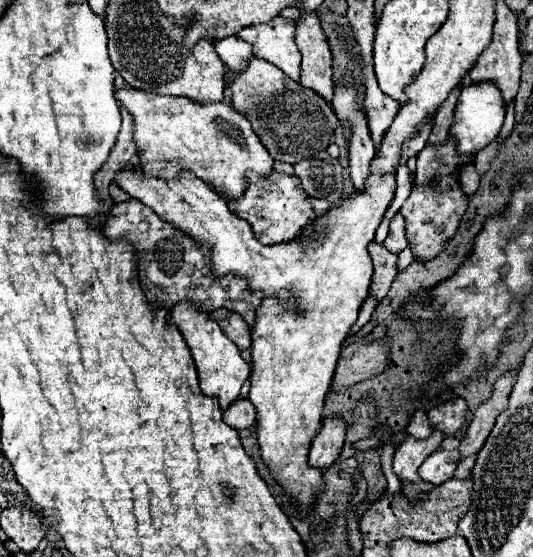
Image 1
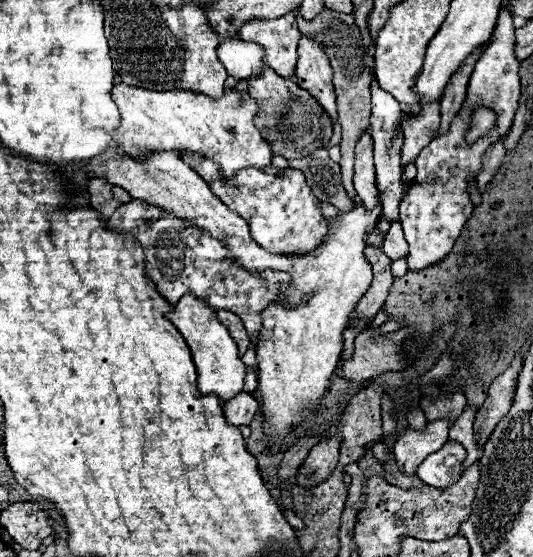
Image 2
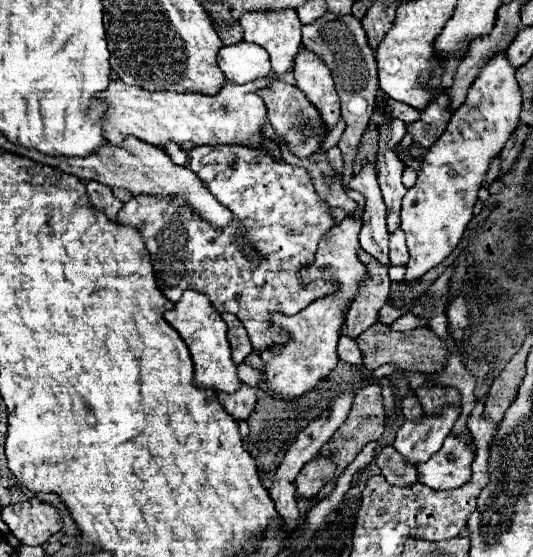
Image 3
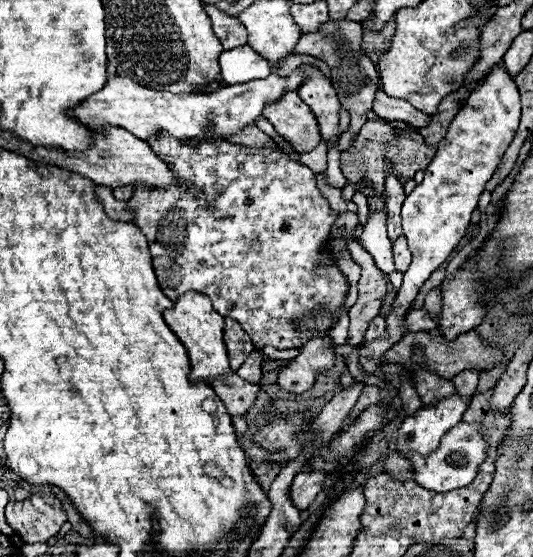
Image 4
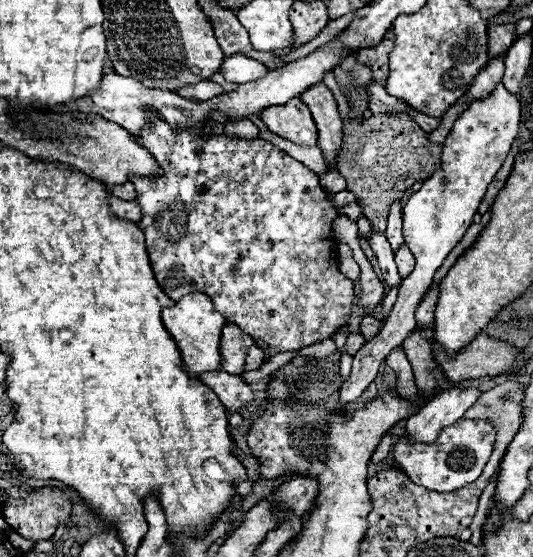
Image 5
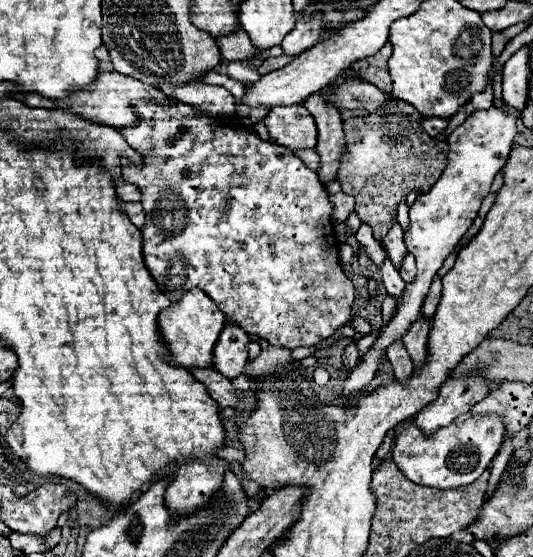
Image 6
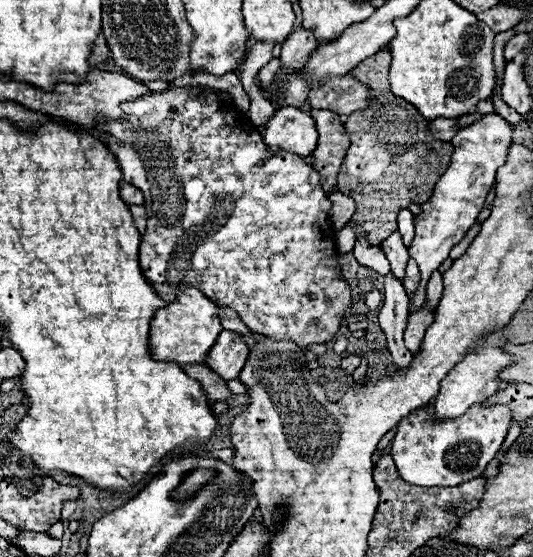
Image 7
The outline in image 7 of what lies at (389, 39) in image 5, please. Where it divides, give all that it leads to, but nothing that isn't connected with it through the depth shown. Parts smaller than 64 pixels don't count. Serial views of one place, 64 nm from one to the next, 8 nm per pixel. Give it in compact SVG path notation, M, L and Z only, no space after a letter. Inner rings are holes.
M382 50L382 52L366 58L352 70L354 78L358 78L362 84L372 88L376 100L370 104L370 108L358 110L348 116L348 122L344 126L346 126L346 134L350 136L350 148L346 152L346 158L344 158L344 162L340 166L340 174L338 174L338 190L342 194L354 198L354 202L356 202L356 212L352 216L352 220L356 222L356 236L366 232L370 244L374 244L374 246L382 244L382 240L386 240L396 230L396 216L402 208L408 208L410 202L420 204L420 202L428 200L428 196L432 196L432 188L434 188L436 180L440 180L440 176L446 172L446 168L450 164L450 156L452 156L450 142L432 138L428 134L428 120L412 104L408 104L406 100L392 94L390 82L388 82L388 70L390 70L390 52L388 50Z

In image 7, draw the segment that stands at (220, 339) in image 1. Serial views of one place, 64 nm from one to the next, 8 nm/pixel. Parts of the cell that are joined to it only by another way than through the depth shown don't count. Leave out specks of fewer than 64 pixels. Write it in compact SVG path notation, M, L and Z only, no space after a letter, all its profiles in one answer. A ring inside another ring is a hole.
M186 288L176 302L156 312L150 328L150 352L156 360L174 362L180 366L204 364L220 332L222 324L218 316L218 306L198 288Z

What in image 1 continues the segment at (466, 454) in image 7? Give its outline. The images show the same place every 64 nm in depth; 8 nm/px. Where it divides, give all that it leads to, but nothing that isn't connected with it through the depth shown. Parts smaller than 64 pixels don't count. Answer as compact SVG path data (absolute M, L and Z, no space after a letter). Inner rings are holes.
M438 450L432 456L428 456L428 460L424 460L424 464L420 466L420 476L426 482L440 486L454 478L458 458L460 454L456 450Z

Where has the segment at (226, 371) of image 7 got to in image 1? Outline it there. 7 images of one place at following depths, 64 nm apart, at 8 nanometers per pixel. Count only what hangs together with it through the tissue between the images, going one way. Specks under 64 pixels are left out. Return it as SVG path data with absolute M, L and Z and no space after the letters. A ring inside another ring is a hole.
M218 308L216 312L210 312L210 318L220 324L224 334L240 350L248 350L250 348L250 328L248 328L246 320L240 314L236 314L232 310L226 310L226 308Z

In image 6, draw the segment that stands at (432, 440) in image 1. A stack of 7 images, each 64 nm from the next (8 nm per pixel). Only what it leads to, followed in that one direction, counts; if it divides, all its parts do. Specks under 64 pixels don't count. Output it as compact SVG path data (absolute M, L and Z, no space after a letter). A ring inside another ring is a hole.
M480 376L466 380L448 378L440 386L438 398L414 416L414 426L420 428L426 436L432 436L436 430L452 424L460 414L466 414L474 404L488 396L488 384L490 380Z

